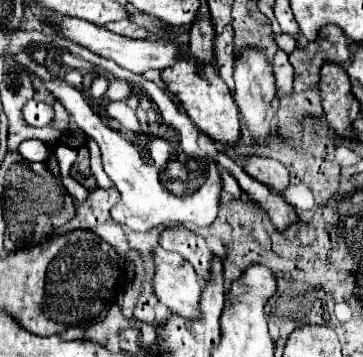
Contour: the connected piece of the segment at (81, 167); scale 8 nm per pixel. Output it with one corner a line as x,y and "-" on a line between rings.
79,147
79,157
73,165
73,173
81,173
83,177
89,177
91,175
91,169
89,169
89,153
87,153
87,147

